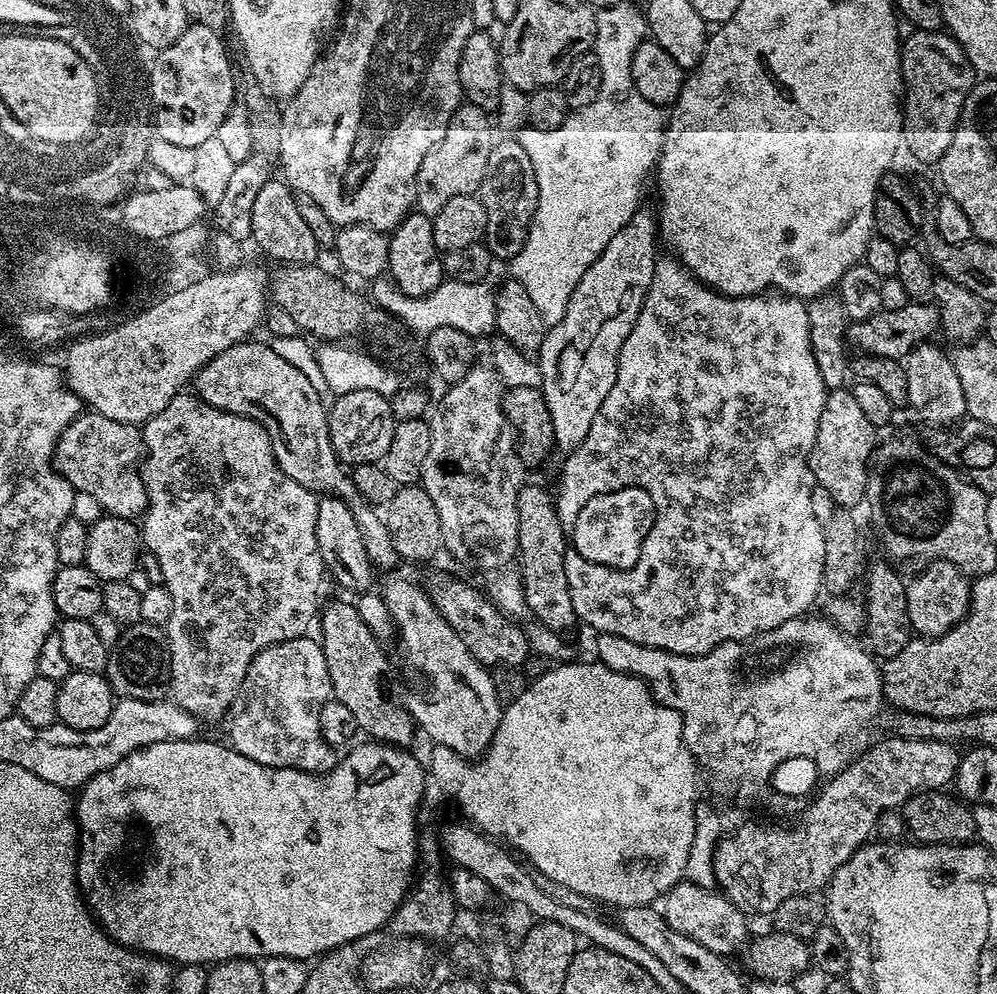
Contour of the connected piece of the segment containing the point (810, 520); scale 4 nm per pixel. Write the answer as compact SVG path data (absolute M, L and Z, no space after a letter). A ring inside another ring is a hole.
M675 258L657 259L650 290L642 302L642 310L626 338L618 358L618 370L602 410L594 414L590 434L586 442L573 452L567 453L564 473L560 476L560 493L554 499L558 518L565 534L565 570L569 582L571 601L576 619L581 625L589 624L597 633L618 634L618 638L630 638L642 646L666 650L683 656L701 656L720 644L731 640L749 640L759 632L774 630L782 622L805 615L808 607L822 592L822 558L826 555L824 525L814 518L810 503L811 491L817 486L814 474L808 465L808 455L818 434L818 418L822 418L822 406L826 389L822 374L818 374L818 362L810 350L810 322L808 305L803 299L783 294L761 294L758 296L724 296L708 288L698 277ZM600 490L640 490L650 498L652 520L644 532L638 556L628 568L598 568L584 564L578 556L582 554L576 542L576 516L582 504Z

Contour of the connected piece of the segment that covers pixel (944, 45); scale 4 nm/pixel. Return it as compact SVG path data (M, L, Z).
M919 30L911 33L913 36L903 41L900 45L900 73L904 76L904 134L903 147L920 164L939 165L940 159L950 150L950 142L954 142L956 124L964 109L966 98L972 92L978 80L978 73L968 60L960 43L953 40L951 35L939 32L922 32Z

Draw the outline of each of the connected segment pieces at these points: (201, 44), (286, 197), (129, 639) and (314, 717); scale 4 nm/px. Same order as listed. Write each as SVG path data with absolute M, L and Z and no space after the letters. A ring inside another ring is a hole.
M189 23L188 28L170 46L159 49L154 59L160 64L172 64L172 74L150 74L150 87L153 105L160 109L154 112L154 128L158 136L180 147L196 148L200 143L216 135L223 120L236 98L236 79L234 65L228 58L228 51L224 46L224 37L215 32L208 24Z
M273 178L268 180L258 198L254 201L251 215L252 235L251 243L256 243L272 260L280 260L281 265L311 264L315 265L316 255L320 247L314 238L314 230L306 226L296 205L297 193L288 187L283 179Z
M143 622L125 627L108 653L106 679L117 697L126 700L165 699L172 682L167 631L161 625Z
M305 634L293 640L278 642L259 652L254 662L250 662L250 670L246 670L240 693L230 709L232 729L227 739L231 748L262 766L297 768L303 772L323 774L338 763L337 749L328 744L326 738L322 738L322 730L318 726L318 714L322 714L322 706L332 696L330 670L326 670L326 654L319 639L312 637L311 640L310 637Z

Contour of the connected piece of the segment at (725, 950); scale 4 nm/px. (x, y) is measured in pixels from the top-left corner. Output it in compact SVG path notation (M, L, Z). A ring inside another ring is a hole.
M687 882L675 884L663 897L662 911L666 922L670 922L678 934L686 934L694 938L694 942L702 942L706 950L714 950L722 957L732 958L736 951L737 955L749 943L749 917L736 908L726 895L712 888Z

